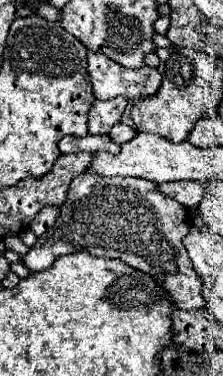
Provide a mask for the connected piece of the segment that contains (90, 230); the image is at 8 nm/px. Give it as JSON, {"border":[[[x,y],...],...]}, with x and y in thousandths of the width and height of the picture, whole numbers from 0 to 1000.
{"border":[[[386,455],[323,476],[305,524],[269,551],[269,577],[233,609],[135,657],[108,705],[143,721],[179,721],[224,710],[251,684],[341,668],[395,668],[422,684],[547,689],[619,721],[700,731],[789,806],[789,822],[906,822],[897,737],[816,652],[852,598],[852,566],[798,535],[717,513],[700,487],[619,471],[448,471]]]}

